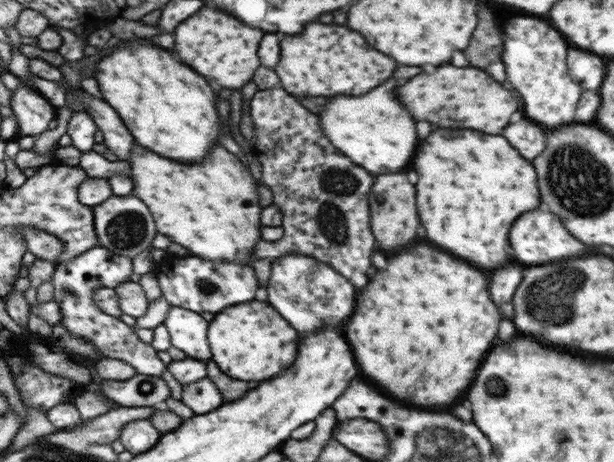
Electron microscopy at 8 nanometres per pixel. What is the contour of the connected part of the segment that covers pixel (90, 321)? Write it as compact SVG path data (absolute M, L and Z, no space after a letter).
M100 245L63 266L57 266L51 283L55 289L54 301L59 305L62 314L59 324L75 337L94 345L101 359L117 359L129 363L139 374L160 377L166 365L158 359L157 351L139 339L135 327L129 326L121 318L103 312L94 301L97 291L105 287L116 289L129 281L133 272L133 260Z

